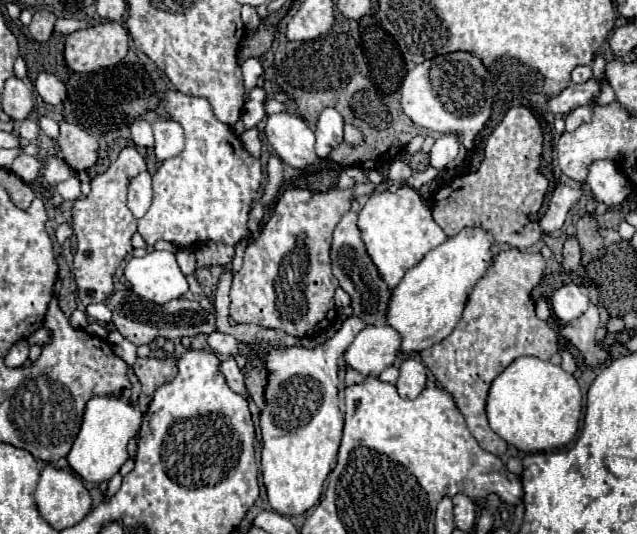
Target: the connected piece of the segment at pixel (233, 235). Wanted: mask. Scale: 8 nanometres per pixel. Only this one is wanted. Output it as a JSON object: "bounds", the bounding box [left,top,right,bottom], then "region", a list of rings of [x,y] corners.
{"bounds":[138,90,262,248],"region":[[[168,90],[164,96],[164,102],[166,102],[166,110],[170,118],[182,124],[186,146],[178,156],[164,160],[162,166],[152,176],[154,198],[148,212],[138,220],[138,234],[146,240],[146,244],[166,240],[176,246],[190,248],[190,246],[204,244],[208,240],[216,240],[216,242],[234,246],[240,238],[248,234],[246,222],[248,222],[250,204],[258,196],[258,188],[262,184],[260,160],[252,158],[244,150],[244,146],[240,144],[240,138],[230,130],[230,126],[216,120],[216,116],[212,114],[210,102],[206,98],[186,96],[186,94]]]}

